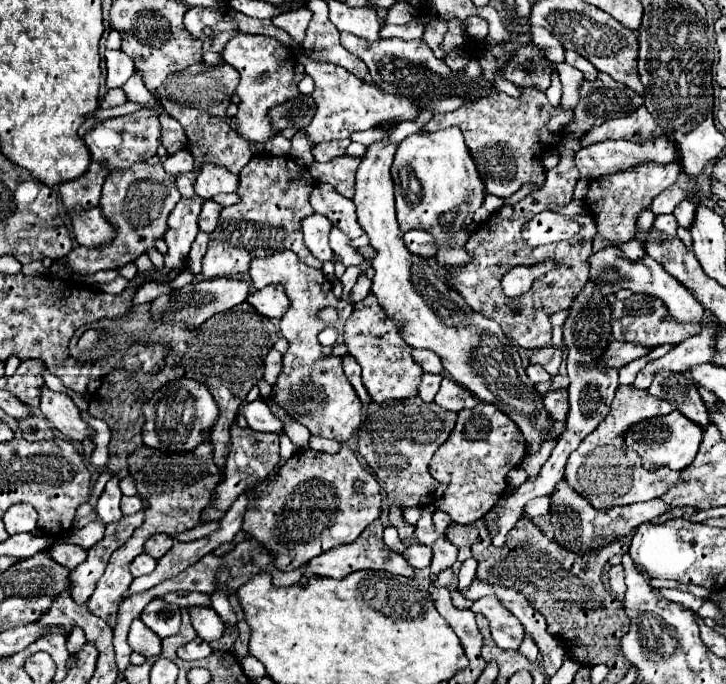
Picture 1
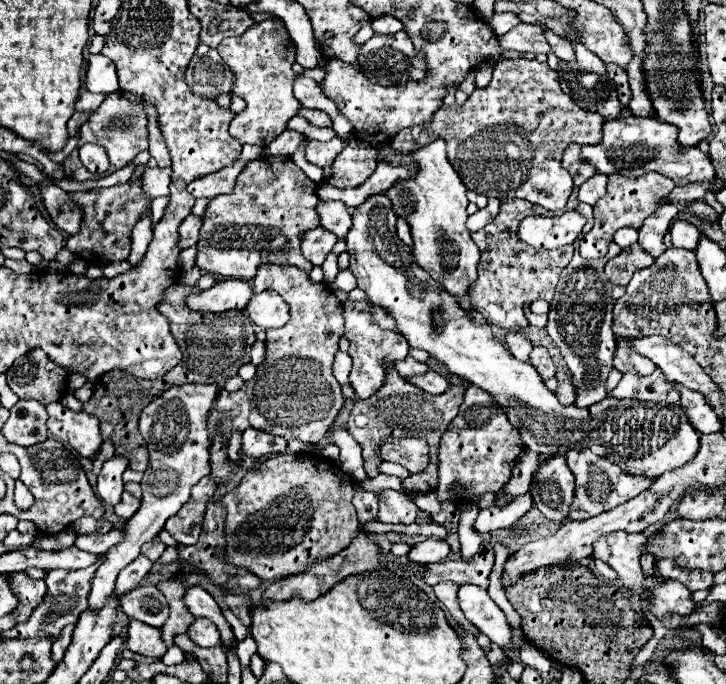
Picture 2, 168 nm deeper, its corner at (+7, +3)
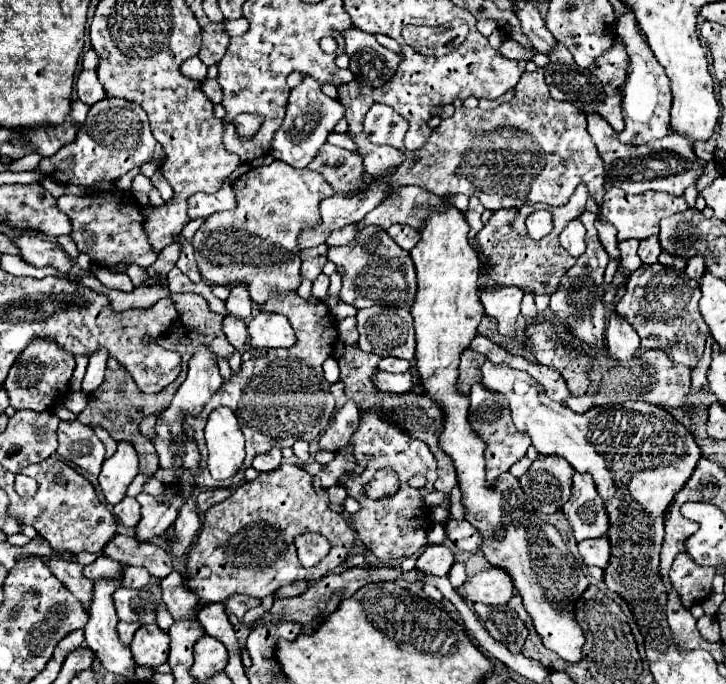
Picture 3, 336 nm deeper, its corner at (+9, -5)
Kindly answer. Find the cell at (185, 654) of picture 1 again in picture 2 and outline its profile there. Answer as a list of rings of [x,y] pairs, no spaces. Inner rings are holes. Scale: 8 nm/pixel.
[[[170,646],[168,652],[162,656],[162,662],[170,666],[170,664],[180,664],[180,662],[184,662],[184,658],[186,658],[186,656],[184,656],[184,652],[182,652],[178,646]]]

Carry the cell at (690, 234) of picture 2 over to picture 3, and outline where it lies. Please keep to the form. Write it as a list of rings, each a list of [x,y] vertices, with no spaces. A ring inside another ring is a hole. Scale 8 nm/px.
[[[694,256],[688,260],[688,266],[686,266],[686,276],[700,282],[700,278],[704,276],[706,272],[706,266],[704,266],[704,258],[702,256]]]

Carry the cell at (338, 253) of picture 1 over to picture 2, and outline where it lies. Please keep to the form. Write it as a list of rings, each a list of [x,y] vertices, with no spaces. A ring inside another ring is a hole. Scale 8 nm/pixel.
[[[330,252],[326,256],[326,260],[322,264],[322,270],[324,270],[324,282],[326,284],[332,284],[334,278],[336,278],[336,274],[340,272],[340,268],[338,268],[338,256],[334,252]]]

